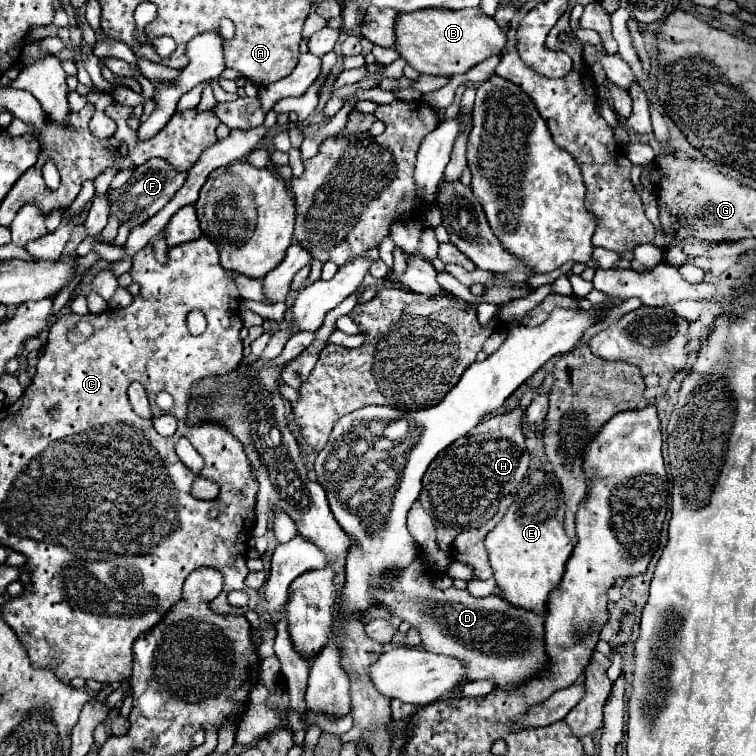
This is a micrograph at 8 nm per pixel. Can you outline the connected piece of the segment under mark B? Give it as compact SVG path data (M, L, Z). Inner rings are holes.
M422 9L400 13L396 19L396 51L410 67L424 75L462 75L492 55L502 55L508 45L506 31L480 9Z

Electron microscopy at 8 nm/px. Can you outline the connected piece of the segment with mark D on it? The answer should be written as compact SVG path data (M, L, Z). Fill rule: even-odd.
M414 561L406 569L386 573L382 585L374 591L374 599L416 627L424 649L460 659L466 665L466 679L470 681L494 679L496 687L512 689L518 681L524 681L530 673L546 665L542 617L516 609L498 595L478 599L456 587L438 591L432 587L432 577L420 561Z

